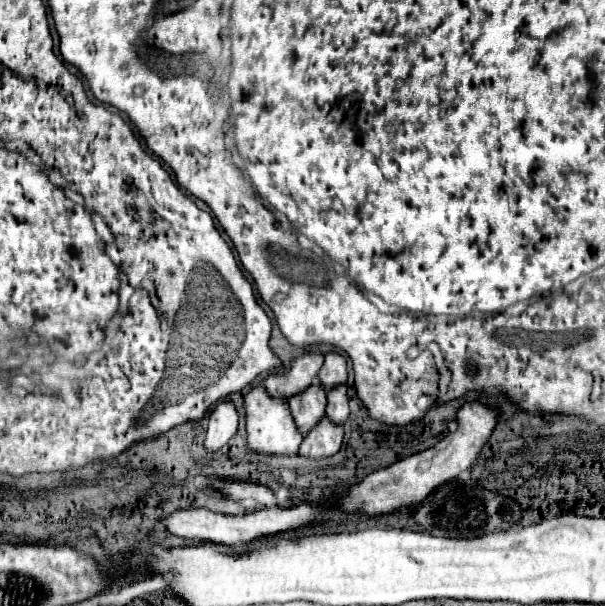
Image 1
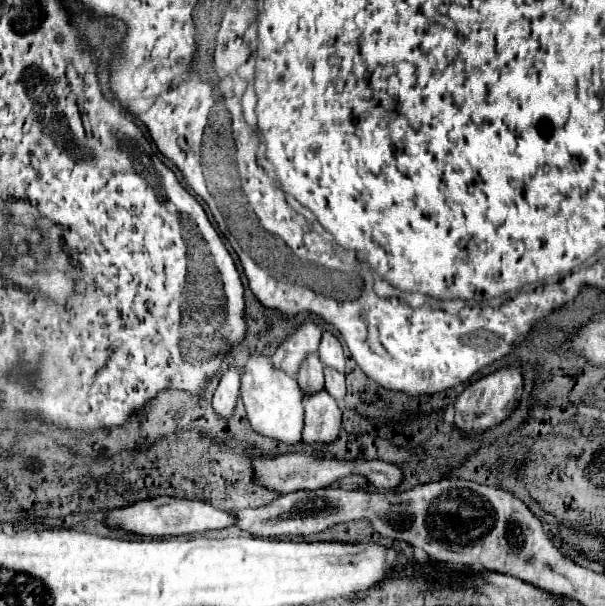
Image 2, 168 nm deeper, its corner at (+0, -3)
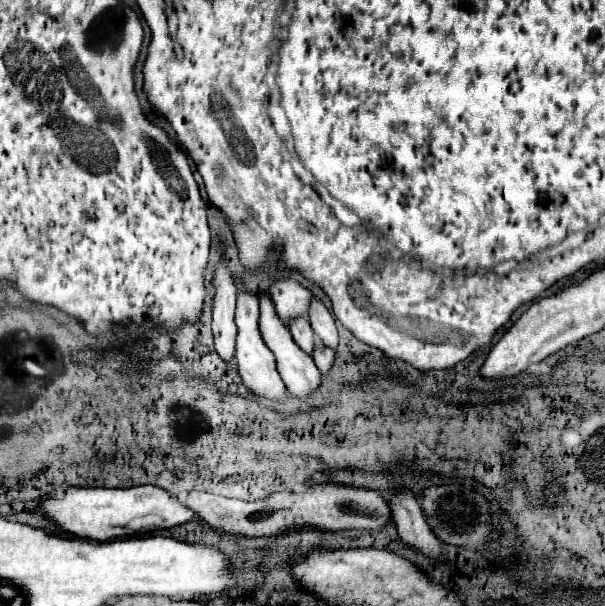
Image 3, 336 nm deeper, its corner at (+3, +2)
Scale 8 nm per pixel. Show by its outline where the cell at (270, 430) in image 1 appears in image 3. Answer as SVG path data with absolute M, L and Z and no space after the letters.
M237 282L237 308L235 308L235 324L237 324L237 340L235 340L235 358L239 366L239 374L247 388L251 388L255 394L271 398L275 402L283 402L287 398L287 388L283 386L283 380L279 378L279 372L275 368L275 356L267 350L261 334L259 334L259 298L251 292L247 292L245 284Z

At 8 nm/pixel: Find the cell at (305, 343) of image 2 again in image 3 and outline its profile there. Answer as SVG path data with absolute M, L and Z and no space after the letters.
M293 278L275 280L269 288L269 294L271 294L271 300L275 304L279 318L289 320L299 314L307 316L307 310L311 304L311 292L297 280Z

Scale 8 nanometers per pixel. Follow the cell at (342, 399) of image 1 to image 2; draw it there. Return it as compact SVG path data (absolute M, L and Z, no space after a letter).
M328 367L324 369L326 375L326 391L340 403L346 397L346 383L344 383L344 375L338 371L330 371Z

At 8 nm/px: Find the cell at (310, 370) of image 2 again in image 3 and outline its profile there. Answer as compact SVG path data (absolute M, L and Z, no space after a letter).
M299 316L299 318L291 318L287 322L289 330L291 330L291 336L293 340L299 344L299 348L307 354L313 352L313 344L315 344L315 338L313 338L313 330L309 326L309 320L307 316Z

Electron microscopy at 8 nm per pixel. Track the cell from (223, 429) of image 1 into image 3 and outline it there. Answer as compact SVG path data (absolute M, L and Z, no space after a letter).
M221 252L221 260L213 272L213 336L215 336L215 350L223 358L223 362L231 362L235 354L235 282L227 268L227 260Z

